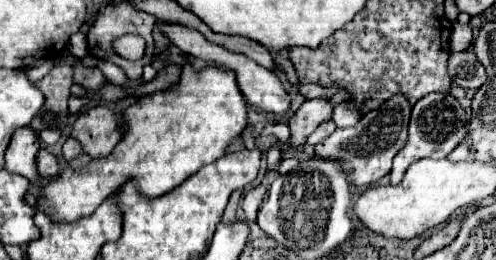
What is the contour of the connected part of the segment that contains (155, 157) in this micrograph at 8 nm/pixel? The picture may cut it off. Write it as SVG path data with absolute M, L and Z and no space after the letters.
M187 63L183 67L181 81L177 85L173 85L167 91L141 97L125 111L125 121L127 121L127 131L123 133L123 139L117 143L111 155L103 159L93 159L81 171L65 169L57 181L51 181L49 185L43 187L41 191L43 199L37 203L41 211L51 213L59 221L73 221L85 217L91 211L95 211L111 193L115 193L117 187L127 179L137 179L139 191L147 197L159 197L163 193L169 193L171 189L181 185L187 177L191 177L195 171L199 171L203 165L213 163L227 155L227 147L237 137L241 137L243 129L247 127L247 101L231 69L223 69L219 65L195 69Z

